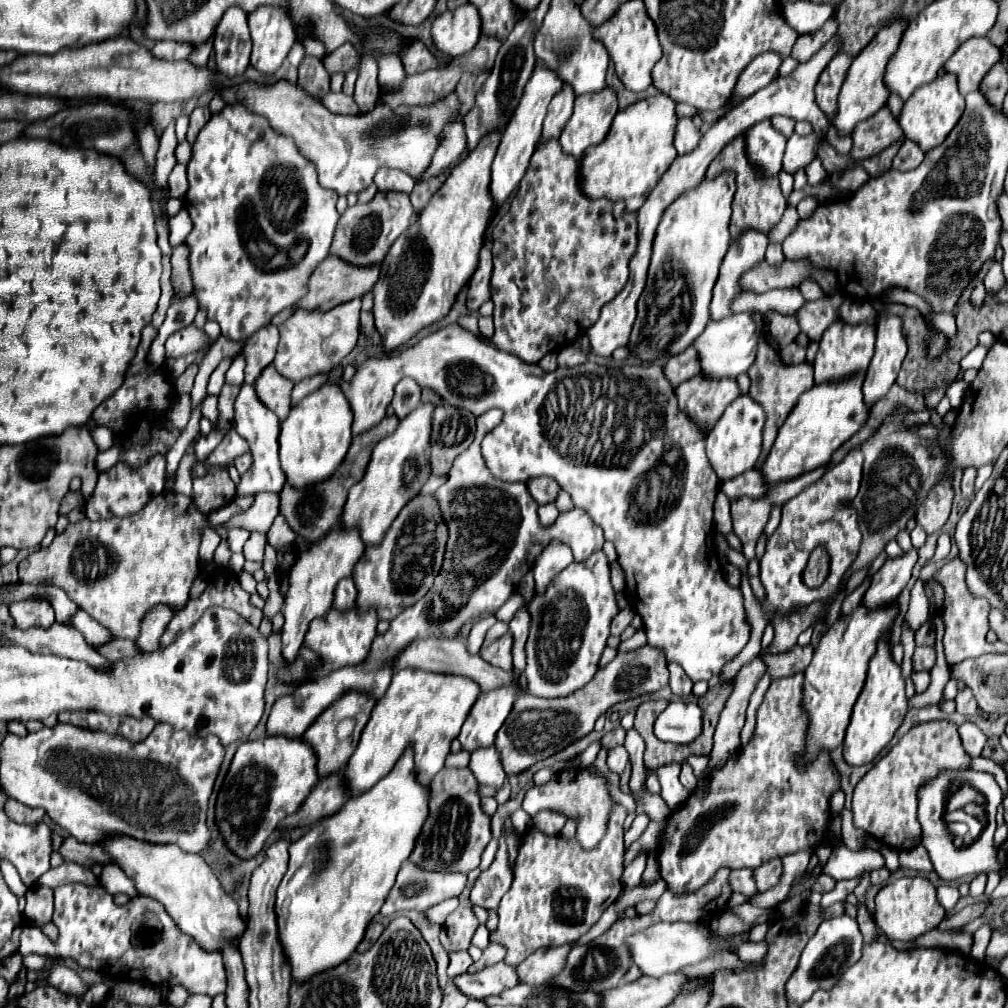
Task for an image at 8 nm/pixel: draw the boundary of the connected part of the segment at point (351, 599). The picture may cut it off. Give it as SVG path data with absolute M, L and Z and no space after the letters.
M347 577L343 581L339 581L337 589L335 589L335 601L333 607L337 611L349 611L355 607L355 597L357 597L357 589L353 585L353 579Z

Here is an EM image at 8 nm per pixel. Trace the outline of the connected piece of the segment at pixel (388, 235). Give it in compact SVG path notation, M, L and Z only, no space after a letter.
M377 191L371 201L347 207L347 211L341 215L339 227L335 231L335 243L331 245L331 253L355 265L379 263L389 251L391 243L409 229L413 213L415 211L409 195L397 193L397 191Z

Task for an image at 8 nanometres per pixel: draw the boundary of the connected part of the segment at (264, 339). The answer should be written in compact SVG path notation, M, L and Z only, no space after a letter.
M267 325L259 329L251 339L245 339L241 357L245 357L245 381L255 383L259 373L273 361L275 351L277 351L277 341L279 341L279 329L275 325Z

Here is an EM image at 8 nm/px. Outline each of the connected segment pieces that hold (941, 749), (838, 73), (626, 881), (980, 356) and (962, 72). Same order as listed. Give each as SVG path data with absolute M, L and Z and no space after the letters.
M927 721L915 725L855 785L852 797L855 827L899 851L911 847L897 845L917 847L921 843L921 827L917 823L917 789L923 783L923 779L935 775L939 767L971 767L969 755L961 747L957 725L951 721Z
M835 55L829 65L823 69L819 83L815 87L815 95L817 95L817 105L829 115L829 119L835 115L835 99L839 95L841 83L845 79L845 71L851 65L851 57L849 55Z
M641 853L631 865L625 867L625 871L623 871L623 885L625 887L635 887L637 881L641 881L641 875L645 871L645 861L647 861L647 855Z
M978 344L975 349L967 355L967 357L963 357L961 359L961 369L965 371L965 369L969 369L969 367L975 367L975 369L979 369L981 367L981 363L983 363L983 359L985 359L985 355L987 355L987 348L983 347L981 344Z
M971 37L951 55L951 59L945 63L945 71L959 77L959 91L961 95L967 95L979 89L979 83L999 61L999 57L1001 51L987 37Z

